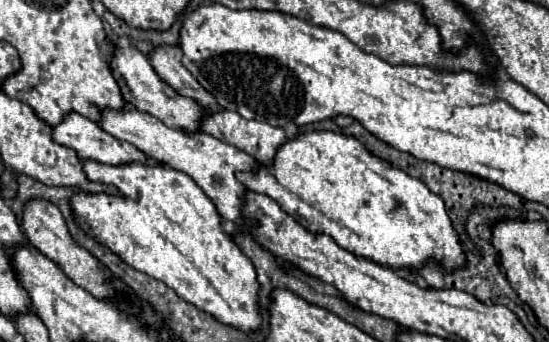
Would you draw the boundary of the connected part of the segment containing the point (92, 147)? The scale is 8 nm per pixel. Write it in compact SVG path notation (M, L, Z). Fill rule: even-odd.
M69 112L55 128L53 128L53 140L61 146L67 146L77 152L79 158L91 158L103 164L123 164L133 162L139 158L147 158L141 150L131 146L129 142L121 142L107 132L101 130L101 126L81 114Z

